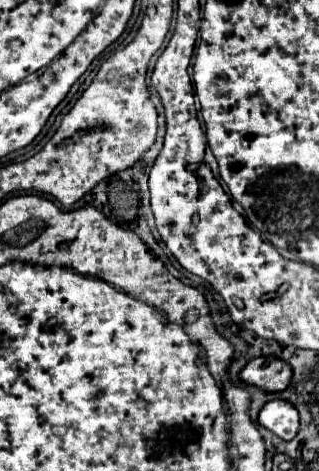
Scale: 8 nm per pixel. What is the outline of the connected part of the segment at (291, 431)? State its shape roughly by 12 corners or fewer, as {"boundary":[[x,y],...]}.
{"boundary":[[284,399],[268,401],[258,421],[284,441],[300,427],[296,407]]}

